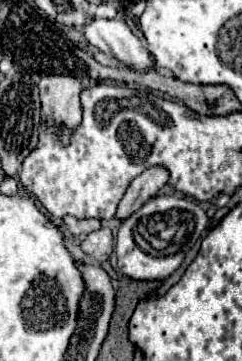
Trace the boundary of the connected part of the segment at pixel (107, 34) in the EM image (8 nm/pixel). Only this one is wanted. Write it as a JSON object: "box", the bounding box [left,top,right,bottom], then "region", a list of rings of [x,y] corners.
{"box":[82,17,154,71],"region":[[[92,17],[88,25],[84,25],[82,35],[90,45],[100,49],[102,53],[116,57],[122,65],[130,65],[138,71],[154,67],[148,49],[130,31],[124,19]]]}

